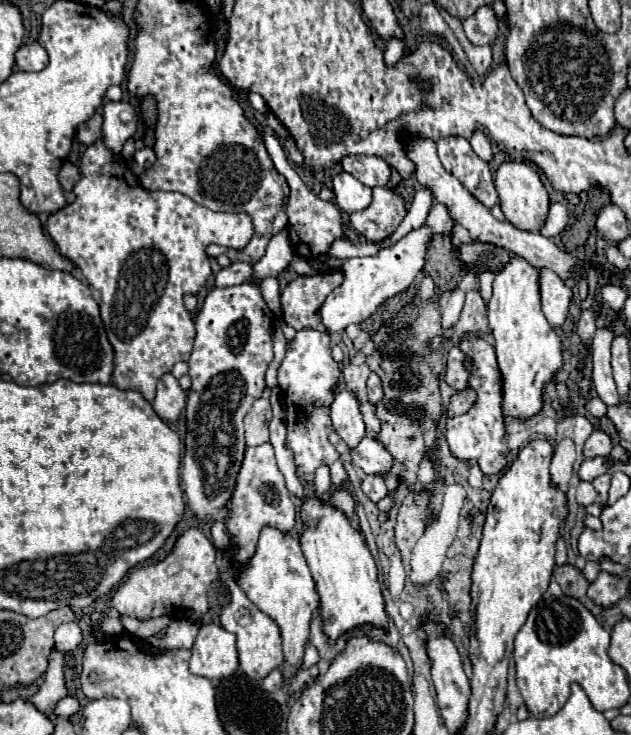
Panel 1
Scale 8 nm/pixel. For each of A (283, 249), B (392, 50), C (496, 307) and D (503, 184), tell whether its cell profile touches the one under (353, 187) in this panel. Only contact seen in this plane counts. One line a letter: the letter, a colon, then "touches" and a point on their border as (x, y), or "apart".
A: apart
B: apart
C: apart
D: apart

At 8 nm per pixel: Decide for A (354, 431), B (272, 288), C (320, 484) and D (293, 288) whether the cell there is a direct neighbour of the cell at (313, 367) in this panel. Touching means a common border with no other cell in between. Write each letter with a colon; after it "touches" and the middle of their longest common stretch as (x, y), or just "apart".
A: touches (329, 411)
B: apart
C: touches (329, 473)
D: touches (311, 328)

